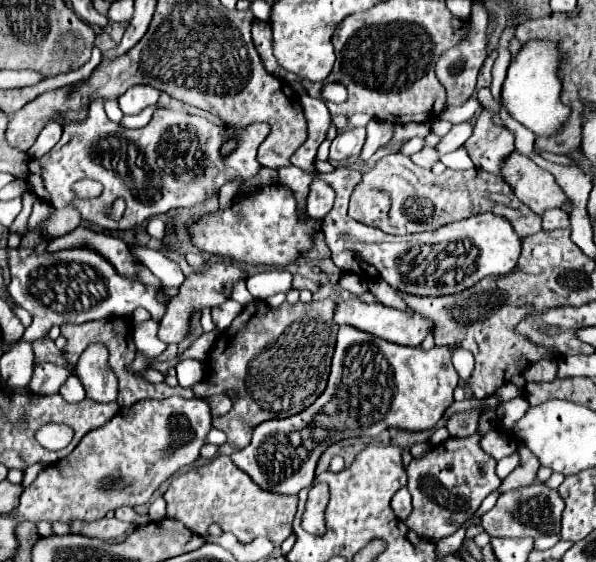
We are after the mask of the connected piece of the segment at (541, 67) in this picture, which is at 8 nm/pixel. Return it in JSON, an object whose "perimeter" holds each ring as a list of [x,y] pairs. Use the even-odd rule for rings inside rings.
{"perimeter":[[[529,41],[521,47],[517,59],[509,65],[507,77],[501,91],[501,101],[507,105],[509,113],[529,127],[535,135],[555,133],[569,117],[569,107],[559,101],[561,81],[557,77],[559,53],[557,47],[549,41]]]}

